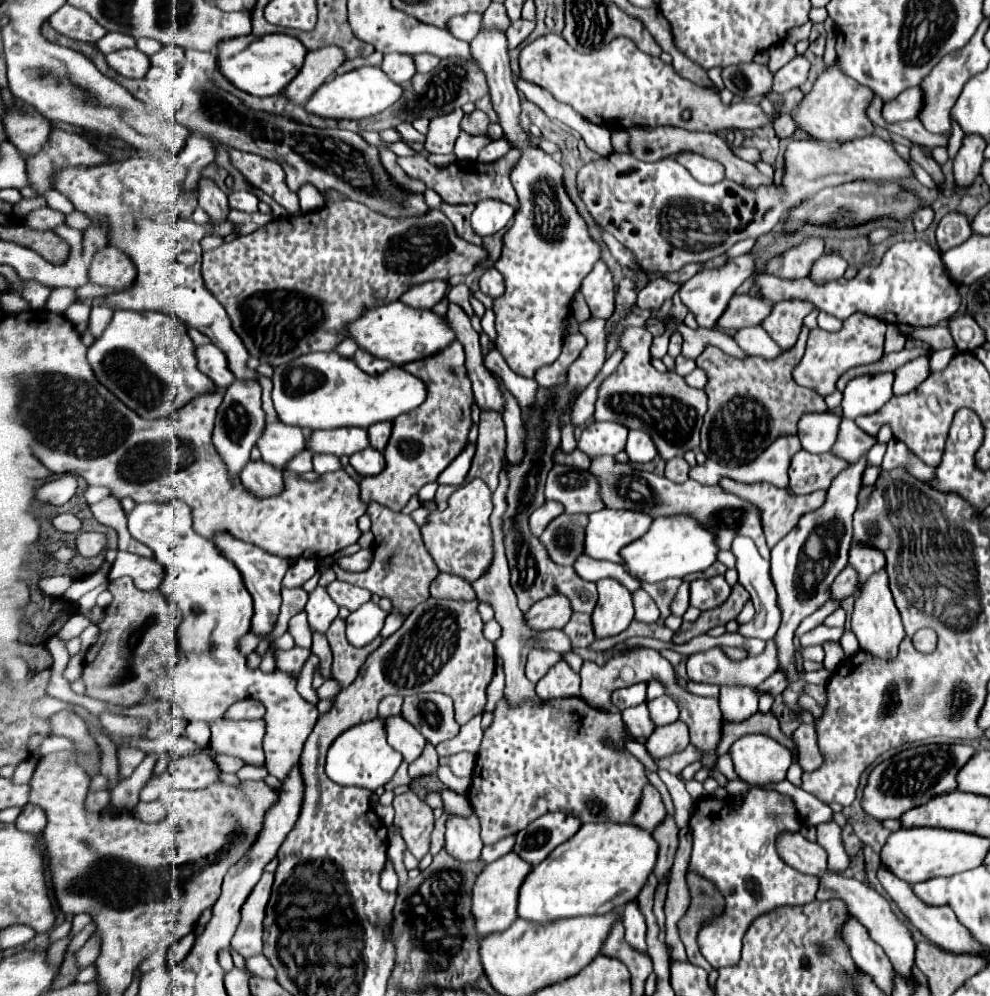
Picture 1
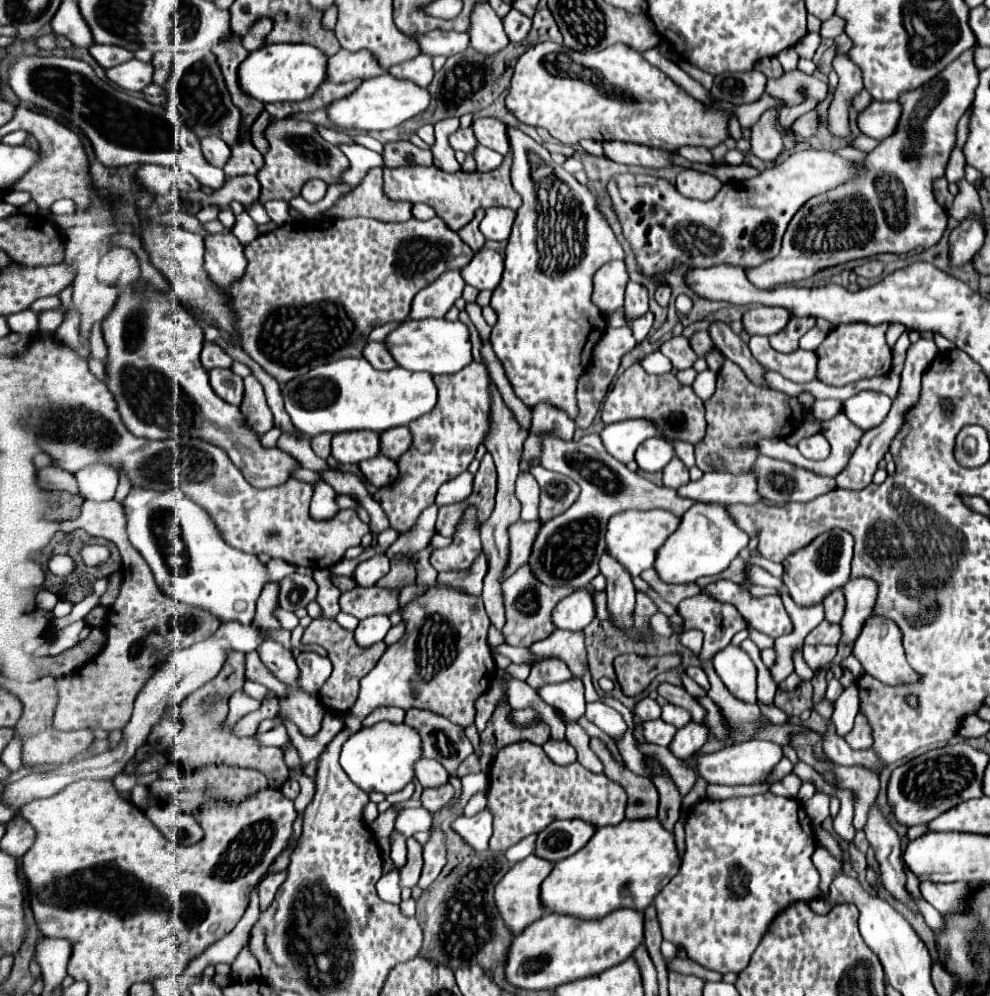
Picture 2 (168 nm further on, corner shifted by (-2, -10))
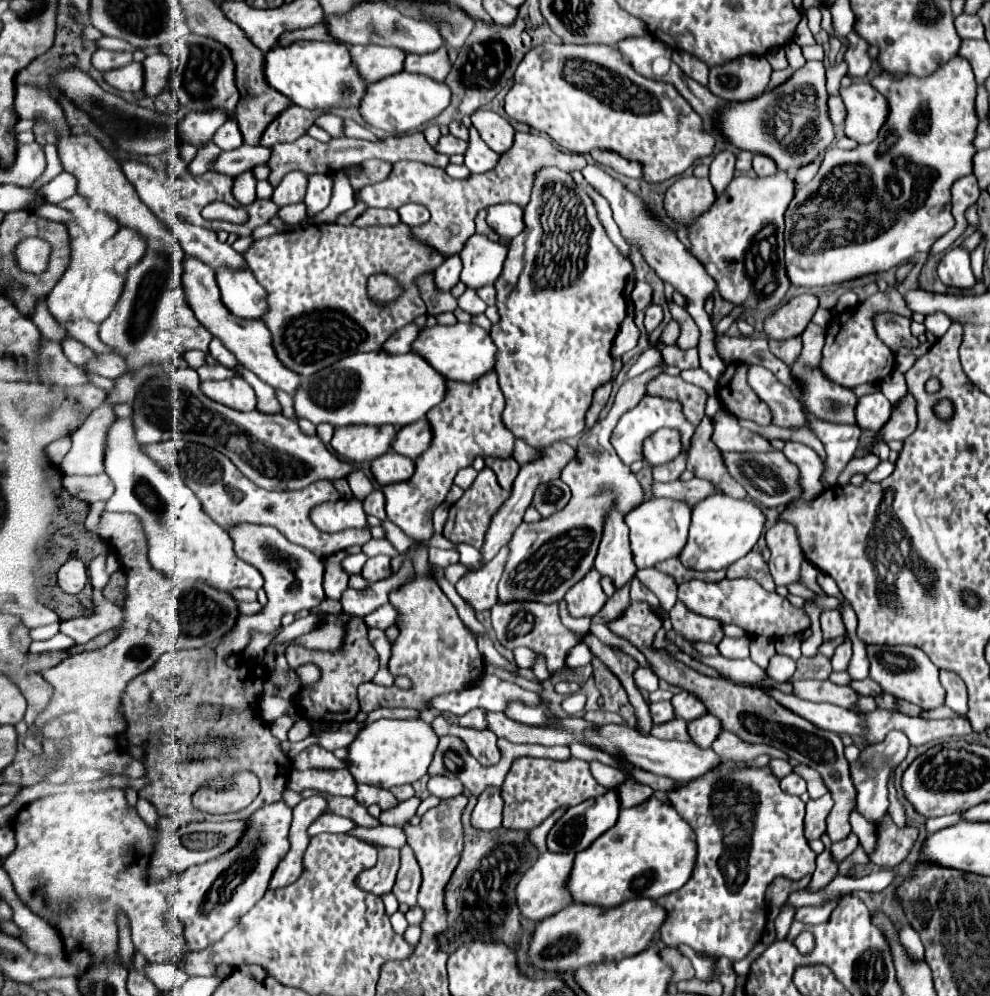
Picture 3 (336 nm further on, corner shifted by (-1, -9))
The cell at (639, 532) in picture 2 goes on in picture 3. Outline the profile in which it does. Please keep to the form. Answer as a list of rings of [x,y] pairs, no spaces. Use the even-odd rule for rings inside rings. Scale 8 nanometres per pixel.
[[[650,498],[648,502],[642,502],[636,510],[624,516],[624,522],[630,528],[630,548],[636,568],[650,568],[658,562],[676,556],[682,550],[688,536],[690,512],[692,510],[688,508],[686,502],[668,500],[668,498]]]

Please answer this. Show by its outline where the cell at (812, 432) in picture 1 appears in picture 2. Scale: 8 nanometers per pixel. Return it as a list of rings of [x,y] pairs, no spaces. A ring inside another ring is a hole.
[[[821,433],[811,435],[811,437],[803,439],[803,441],[799,441],[797,449],[801,451],[801,455],[805,459],[813,459],[813,461],[827,459],[827,455],[829,455],[829,443],[827,443],[827,439]]]

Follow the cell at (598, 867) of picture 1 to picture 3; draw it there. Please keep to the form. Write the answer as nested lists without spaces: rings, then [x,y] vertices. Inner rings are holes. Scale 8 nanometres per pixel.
[[[652,796],[640,806],[622,810],[616,826],[608,830],[604,838],[596,838],[596,842],[588,850],[584,850],[584,854],[576,854],[572,872],[566,880],[566,890],[570,892],[574,902],[594,904],[600,908],[612,908],[632,898],[658,900],[660,896],[666,896],[688,882],[690,872],[694,868],[694,858],[696,858],[696,838],[692,828],[680,818],[674,806],[668,806]]]

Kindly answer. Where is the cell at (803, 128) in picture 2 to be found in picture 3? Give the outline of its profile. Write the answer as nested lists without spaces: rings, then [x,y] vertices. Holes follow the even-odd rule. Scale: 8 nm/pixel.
[[[840,96],[828,98],[828,116],[830,116],[830,122],[832,122],[834,126],[838,126],[838,124],[844,122],[844,118],[846,118],[846,108],[844,108]]]

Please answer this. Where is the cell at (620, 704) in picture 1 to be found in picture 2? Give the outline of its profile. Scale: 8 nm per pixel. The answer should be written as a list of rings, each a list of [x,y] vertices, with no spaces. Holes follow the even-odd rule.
[[[643,697],[641,701],[637,701],[635,705],[635,715],[641,717],[643,721],[649,721],[649,719],[659,719],[661,717],[661,707],[657,701],[649,699],[649,697]]]

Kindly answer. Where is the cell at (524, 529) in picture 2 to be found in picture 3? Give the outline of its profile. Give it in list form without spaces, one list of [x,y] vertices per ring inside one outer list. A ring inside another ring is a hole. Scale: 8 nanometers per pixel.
[[[504,546],[486,566],[466,574],[456,584],[458,594],[474,606],[476,612],[490,610],[496,604],[496,582],[504,574],[504,560],[508,560],[508,546]]]

